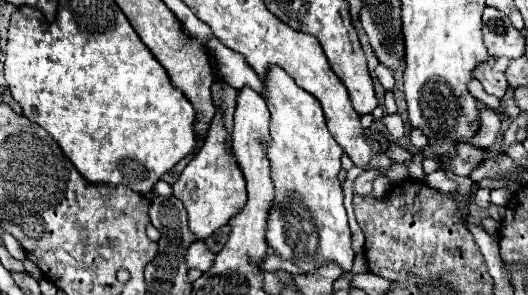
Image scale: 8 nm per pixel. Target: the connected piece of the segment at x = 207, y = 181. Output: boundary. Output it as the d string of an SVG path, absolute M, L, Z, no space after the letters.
M215 114L205 142L195 152L193 160L185 166L179 180L173 184L173 194L185 204L185 210L189 214L189 230L195 234L197 240L205 240L215 230L225 226L247 204L245 178L235 158L227 152L225 140L227 140L227 132L223 128L221 114Z

